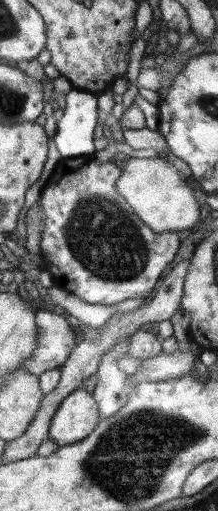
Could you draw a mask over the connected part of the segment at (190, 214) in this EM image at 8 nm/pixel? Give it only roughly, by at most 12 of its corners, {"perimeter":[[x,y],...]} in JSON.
{"perimeter":[[165,156],[120,159],[116,191],[152,231],[200,219],[186,177]]}

